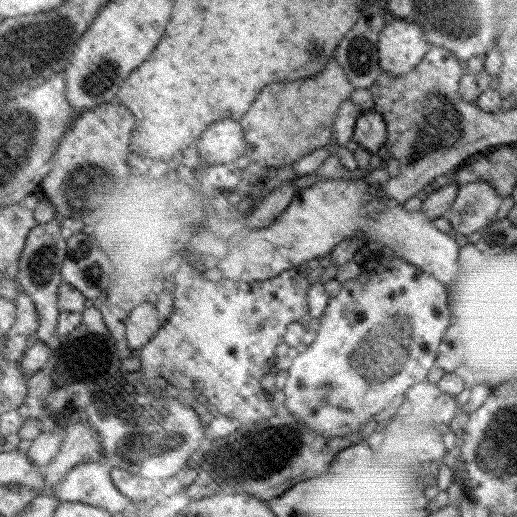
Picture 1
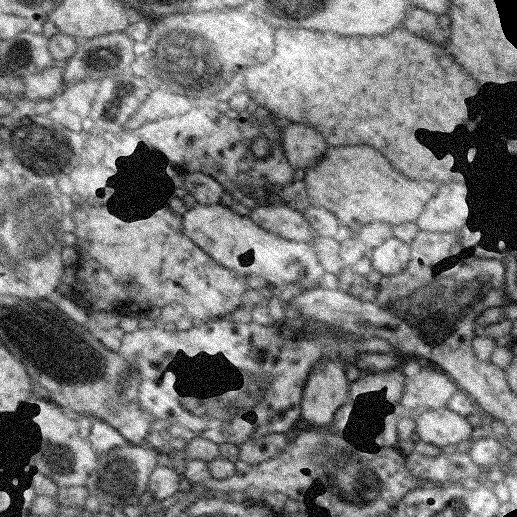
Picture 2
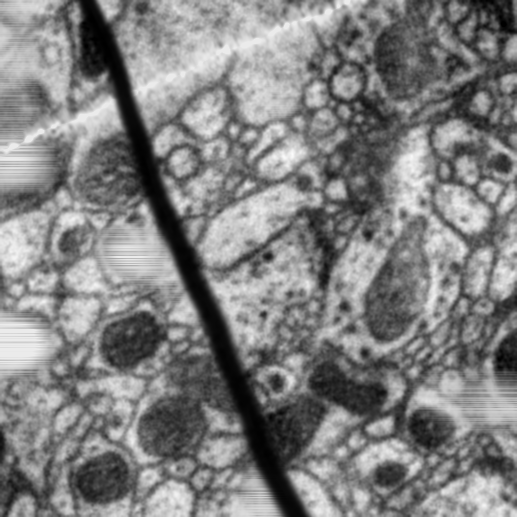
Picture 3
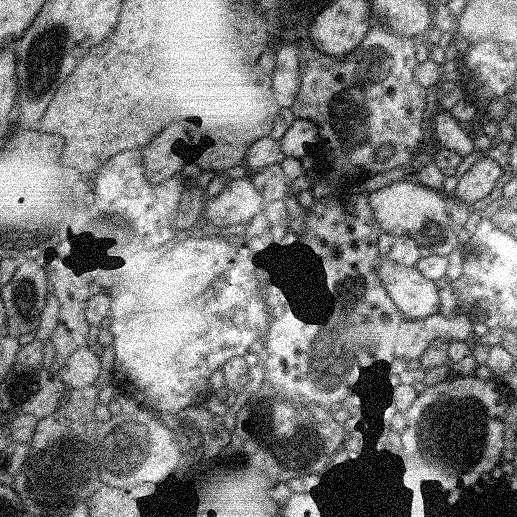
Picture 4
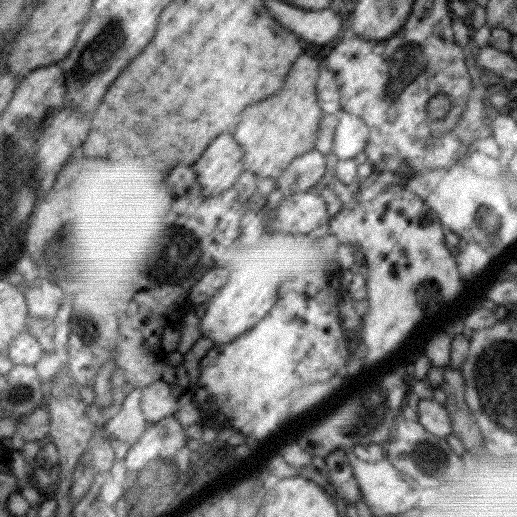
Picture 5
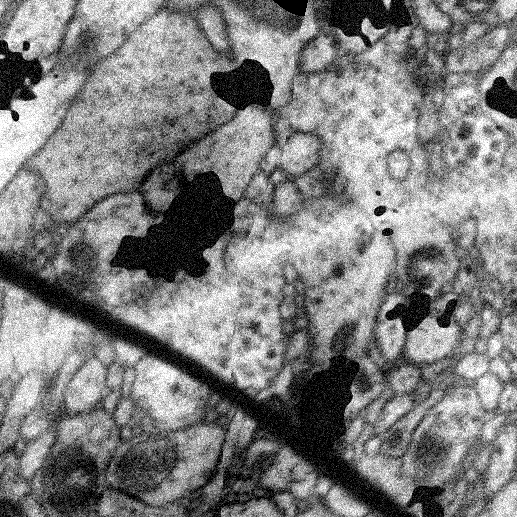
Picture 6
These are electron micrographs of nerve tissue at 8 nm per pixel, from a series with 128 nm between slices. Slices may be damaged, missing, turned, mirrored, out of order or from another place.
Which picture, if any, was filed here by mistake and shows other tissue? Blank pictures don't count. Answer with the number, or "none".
none

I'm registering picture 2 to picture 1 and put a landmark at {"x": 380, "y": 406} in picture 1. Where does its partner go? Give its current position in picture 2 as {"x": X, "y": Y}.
{"x": 169, "y": 425}

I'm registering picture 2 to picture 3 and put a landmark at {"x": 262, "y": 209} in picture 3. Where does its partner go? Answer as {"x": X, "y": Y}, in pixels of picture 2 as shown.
{"x": 247, "y": 234}

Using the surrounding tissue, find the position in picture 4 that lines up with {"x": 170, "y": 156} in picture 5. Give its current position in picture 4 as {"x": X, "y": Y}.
{"x": 121, "y": 135}

